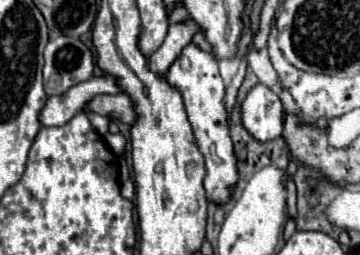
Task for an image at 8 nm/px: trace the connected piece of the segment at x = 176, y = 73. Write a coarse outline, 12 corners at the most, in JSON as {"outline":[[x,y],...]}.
{"outline":[[195,43],[167,69],[205,157],[209,201],[239,175],[213,55]]}

